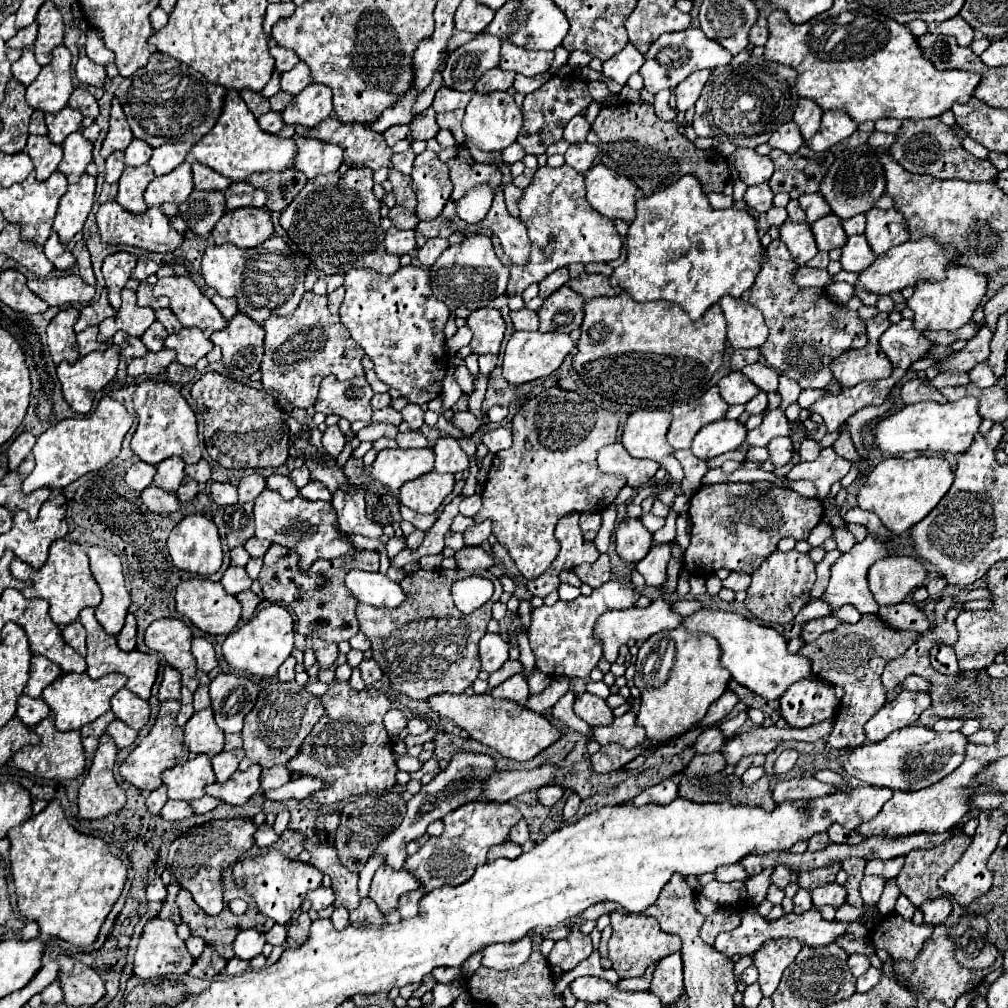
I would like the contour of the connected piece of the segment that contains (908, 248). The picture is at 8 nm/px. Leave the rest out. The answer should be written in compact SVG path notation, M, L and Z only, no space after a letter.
M922 238L916 242L908 240L880 256L876 256L876 260L858 274L858 282L854 284L854 288L862 288L866 292L874 292L874 294L882 296L882 294L898 292L906 286L914 286L920 280L942 280L946 274L944 270L950 266L950 260L954 256L956 256L956 250L942 248L932 238Z

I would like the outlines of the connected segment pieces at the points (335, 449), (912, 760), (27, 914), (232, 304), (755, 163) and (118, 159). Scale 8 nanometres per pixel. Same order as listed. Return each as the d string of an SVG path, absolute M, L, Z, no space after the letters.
M328 426L326 432L324 432L324 438L322 438L324 450L326 450L332 458L336 458L336 456L342 452L344 444L346 444L346 438L344 438L344 434L338 430L338 426Z
M908 726L892 732L886 740L864 744L852 752L842 752L844 770L870 786L886 786L892 790L920 790L948 776L964 760L968 738L958 732L936 732L926 726Z
M50 800L48 806L32 816L28 822L24 822L18 828L12 828L8 832L10 840L10 864L12 866L12 880L16 886L18 896L18 910L24 918L38 922L40 932L48 936L62 938L74 946L90 946L108 916L114 900L120 896L124 882L126 882L126 866L114 858L106 846L104 840L86 836L76 832L64 818L64 810L58 800Z
M216 294L216 296L212 298L212 302L218 306L218 310L222 312L222 316L224 316L226 320L234 318L234 316L236 316L236 312L238 312L238 306L236 306L236 298L224 298L224 296Z
M738 148L732 154L732 160L736 162L736 170L738 170L738 178L752 186L752 184L762 184L768 182L772 172L774 172L774 164L768 156L760 156L750 148Z
M116 152L116 154L110 154L106 158L106 182L118 182L120 174L124 170L124 154L122 152Z

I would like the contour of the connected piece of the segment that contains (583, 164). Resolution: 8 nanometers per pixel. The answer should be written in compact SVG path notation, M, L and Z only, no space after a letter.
M582 142L582 144L572 144L568 148L568 152L564 154L564 158L566 158L566 164L570 164L576 172L584 174L592 166L592 160L596 158L596 152L598 152L598 148L594 144Z

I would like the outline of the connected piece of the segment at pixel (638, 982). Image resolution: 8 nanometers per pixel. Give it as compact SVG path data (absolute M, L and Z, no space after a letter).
M648 966L648 970L644 972L644 976L620 980L618 986L620 986L620 990L624 990L624 992L644 992L644 990L648 990L648 986L650 986L652 972L654 972L654 966Z

